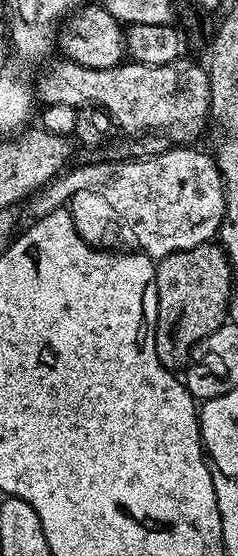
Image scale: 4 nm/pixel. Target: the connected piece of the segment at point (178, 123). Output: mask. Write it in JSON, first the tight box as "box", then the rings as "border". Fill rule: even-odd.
{"box":[36,61,210,136],"border":[[[69,61],[61,62],[51,62],[51,67],[39,77],[36,82],[37,98],[46,105],[68,105],[75,109],[101,107],[110,114],[110,120],[119,132],[145,136],[147,133],[162,133],[158,131],[194,131],[210,115],[210,76],[205,66],[197,67],[194,63],[183,61],[164,65],[123,61],[112,69],[88,69]]]}

